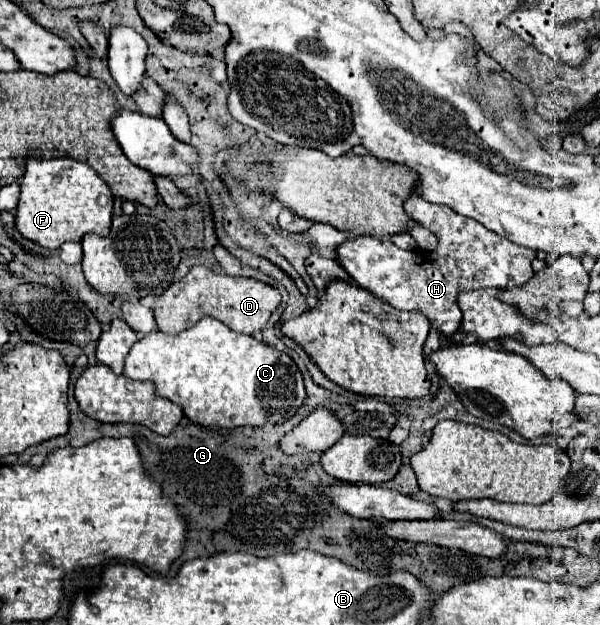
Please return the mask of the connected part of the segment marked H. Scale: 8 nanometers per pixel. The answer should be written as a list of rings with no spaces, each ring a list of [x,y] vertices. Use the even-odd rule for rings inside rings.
[[[415,193],[405,201],[405,213],[437,237],[435,251],[403,251],[385,239],[369,235],[347,239],[335,251],[335,261],[361,289],[383,299],[397,311],[419,311],[429,319],[433,329],[451,337],[461,327],[461,309],[457,305],[457,293],[461,289],[521,287],[531,279],[533,249],[515,245],[479,221],[455,213],[451,207],[429,203]]]

